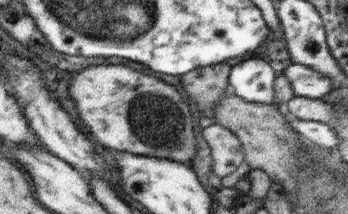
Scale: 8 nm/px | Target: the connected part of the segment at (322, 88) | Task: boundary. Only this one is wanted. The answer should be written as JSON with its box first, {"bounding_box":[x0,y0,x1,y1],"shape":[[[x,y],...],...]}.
{"bounding_box":[282,63,332,99],"shape":[[[292,63],[282,74],[288,78],[296,96],[321,99],[332,91],[332,80],[310,66]]]}

